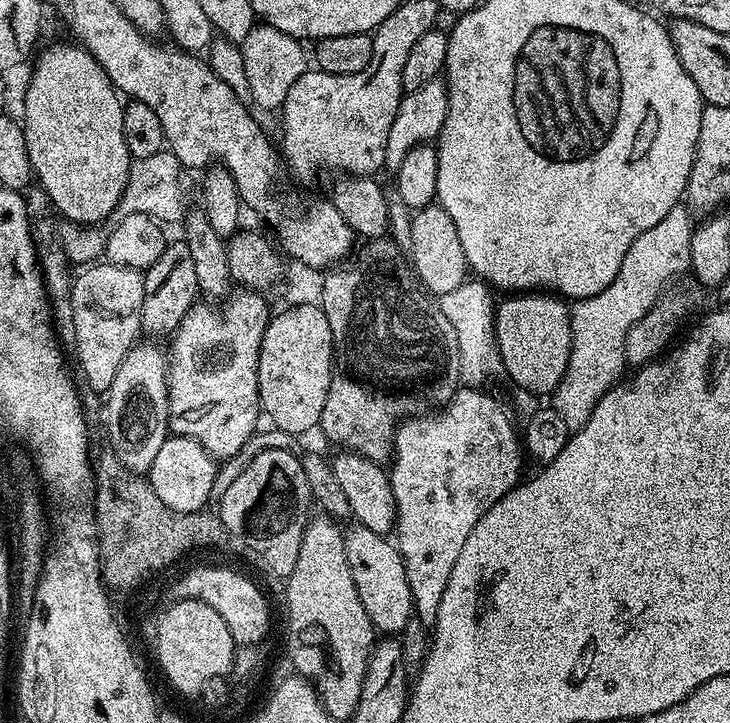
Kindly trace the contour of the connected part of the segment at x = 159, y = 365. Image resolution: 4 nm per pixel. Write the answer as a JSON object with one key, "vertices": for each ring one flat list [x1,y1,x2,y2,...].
{"vertices":[[137,343,126,354,122,366,118,366,118,374,108,387,108,440,112,443,115,459,130,472,146,474,154,462,158,450,162,450,162,442,167,440,168,431,168,361,165,353,160,353,152,344]]}

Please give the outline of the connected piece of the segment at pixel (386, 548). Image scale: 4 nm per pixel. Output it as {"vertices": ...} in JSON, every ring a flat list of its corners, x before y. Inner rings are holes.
{"vertices":[[356,522,352,529,344,532,344,545,350,574,354,574,354,586,358,586,362,606,366,606,373,628,380,634,403,633,404,627,414,618,414,605,406,566,395,543,388,536,380,536]]}

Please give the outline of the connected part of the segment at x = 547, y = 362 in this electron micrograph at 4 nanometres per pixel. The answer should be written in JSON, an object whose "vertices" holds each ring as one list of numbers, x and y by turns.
{"vertices":[[547,291,522,292,508,294,504,301,495,305,496,313,496,345,500,351,500,362,503,371,517,385,517,389,531,392,537,397,547,397,556,391,566,374,566,366,570,362,572,349,572,313,569,305,559,295,549,294]]}

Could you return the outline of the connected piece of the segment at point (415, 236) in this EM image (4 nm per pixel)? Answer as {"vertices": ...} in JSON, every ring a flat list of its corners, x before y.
{"vertices":[[439,203,428,204,413,215,410,226,410,263,416,279,436,298,441,298,447,292,456,292,459,288,461,291,469,279,470,269,458,236,458,226]]}

